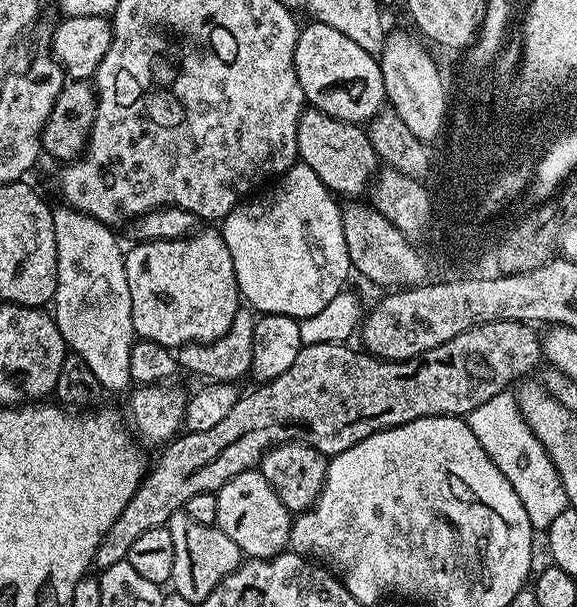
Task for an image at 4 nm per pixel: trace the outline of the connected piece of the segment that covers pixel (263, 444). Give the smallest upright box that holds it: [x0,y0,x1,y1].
[93,319,542,569]

